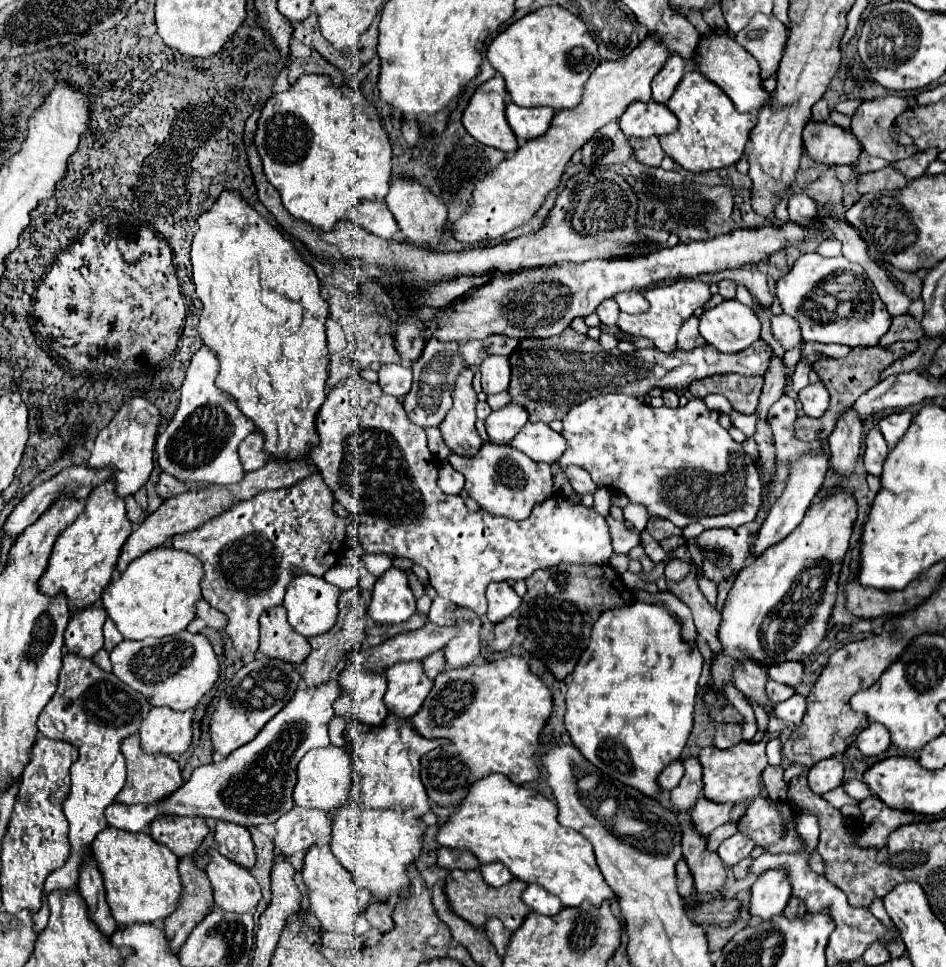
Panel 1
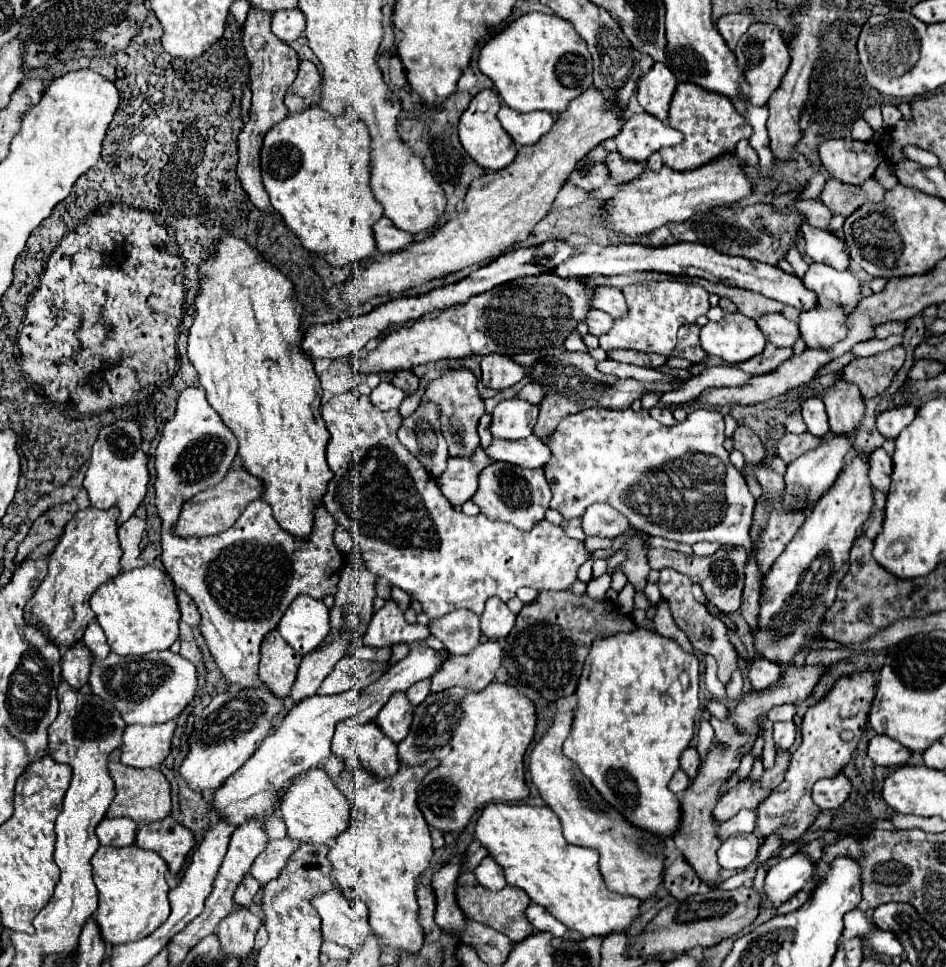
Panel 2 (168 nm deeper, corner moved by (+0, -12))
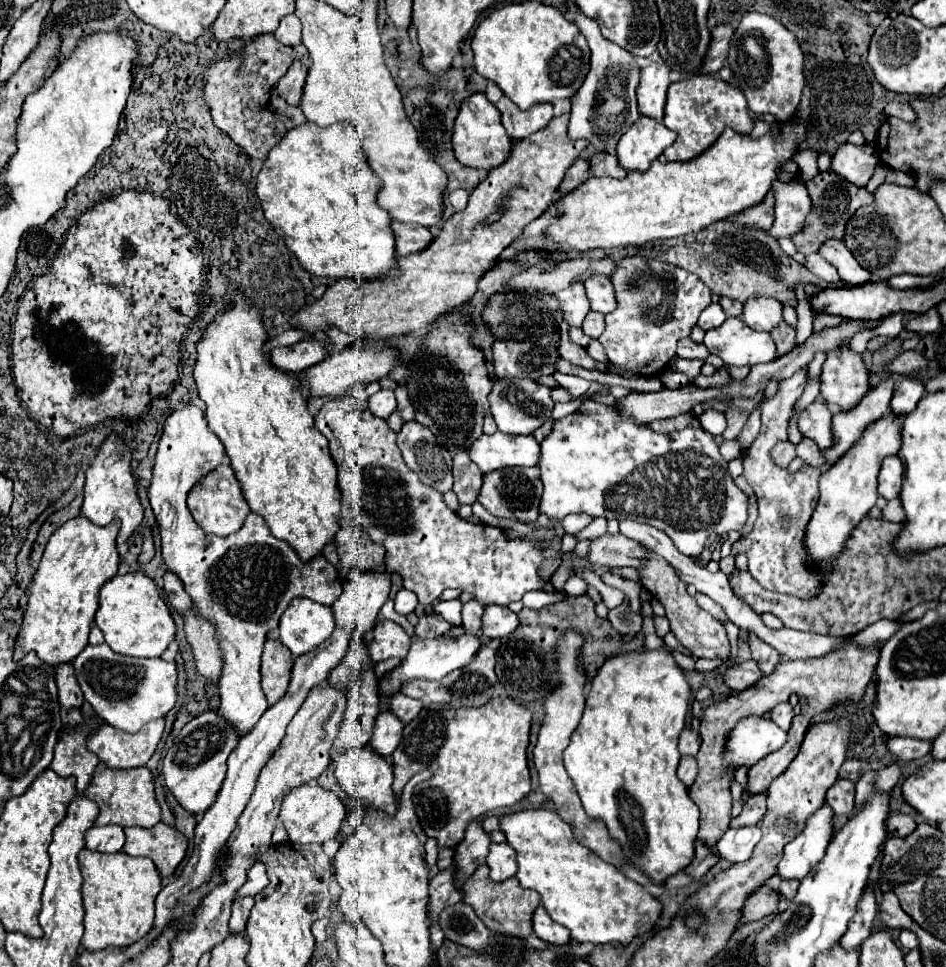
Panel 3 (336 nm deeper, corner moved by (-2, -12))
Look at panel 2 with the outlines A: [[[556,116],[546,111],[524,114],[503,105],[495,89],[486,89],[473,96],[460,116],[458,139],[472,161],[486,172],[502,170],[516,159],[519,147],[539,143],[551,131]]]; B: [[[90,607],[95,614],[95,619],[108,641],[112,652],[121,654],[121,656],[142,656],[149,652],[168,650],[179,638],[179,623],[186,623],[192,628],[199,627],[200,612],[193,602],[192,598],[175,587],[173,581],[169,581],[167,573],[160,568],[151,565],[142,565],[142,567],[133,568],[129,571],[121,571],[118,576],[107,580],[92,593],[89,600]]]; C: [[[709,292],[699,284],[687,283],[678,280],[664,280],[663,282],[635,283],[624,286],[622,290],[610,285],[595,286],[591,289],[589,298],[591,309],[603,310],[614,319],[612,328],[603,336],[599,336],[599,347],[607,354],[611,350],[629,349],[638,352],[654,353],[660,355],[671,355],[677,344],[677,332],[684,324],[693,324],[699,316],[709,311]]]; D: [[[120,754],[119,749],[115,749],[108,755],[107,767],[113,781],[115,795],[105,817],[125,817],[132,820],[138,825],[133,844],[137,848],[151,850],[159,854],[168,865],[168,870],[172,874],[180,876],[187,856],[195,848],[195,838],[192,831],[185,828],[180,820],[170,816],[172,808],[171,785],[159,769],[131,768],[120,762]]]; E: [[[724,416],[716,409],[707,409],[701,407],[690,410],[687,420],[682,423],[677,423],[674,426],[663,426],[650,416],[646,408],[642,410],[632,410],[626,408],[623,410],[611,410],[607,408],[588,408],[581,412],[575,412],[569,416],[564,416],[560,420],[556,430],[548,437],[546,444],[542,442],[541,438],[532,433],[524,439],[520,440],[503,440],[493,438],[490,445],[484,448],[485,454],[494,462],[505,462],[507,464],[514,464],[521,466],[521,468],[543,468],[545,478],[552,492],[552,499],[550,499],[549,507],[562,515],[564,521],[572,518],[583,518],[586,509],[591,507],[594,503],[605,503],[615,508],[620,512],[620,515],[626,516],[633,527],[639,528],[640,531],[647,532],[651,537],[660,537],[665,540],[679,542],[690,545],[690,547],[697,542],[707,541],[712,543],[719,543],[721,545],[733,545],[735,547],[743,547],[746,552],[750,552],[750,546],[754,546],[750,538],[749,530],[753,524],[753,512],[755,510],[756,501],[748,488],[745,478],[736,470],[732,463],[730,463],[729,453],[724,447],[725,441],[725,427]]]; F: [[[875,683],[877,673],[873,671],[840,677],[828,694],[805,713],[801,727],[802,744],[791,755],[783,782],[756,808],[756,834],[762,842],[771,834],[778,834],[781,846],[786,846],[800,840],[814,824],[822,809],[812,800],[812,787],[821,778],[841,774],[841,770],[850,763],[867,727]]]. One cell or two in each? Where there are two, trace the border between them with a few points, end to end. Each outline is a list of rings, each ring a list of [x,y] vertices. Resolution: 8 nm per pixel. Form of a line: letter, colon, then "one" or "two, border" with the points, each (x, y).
A: two, border (502, 104), (497, 111), (497, 119), (501, 127), (518, 147)
B: two, border (175, 587), (174, 593), (180, 620)
C: two, border (621, 290), (627, 312), (625, 315), (614, 319)
D: two, border (169, 815), (155, 821), (143, 823), (138, 827)
E: two, border (546, 444), (545, 446), (550, 452), (550, 457), (543, 467)
F: one

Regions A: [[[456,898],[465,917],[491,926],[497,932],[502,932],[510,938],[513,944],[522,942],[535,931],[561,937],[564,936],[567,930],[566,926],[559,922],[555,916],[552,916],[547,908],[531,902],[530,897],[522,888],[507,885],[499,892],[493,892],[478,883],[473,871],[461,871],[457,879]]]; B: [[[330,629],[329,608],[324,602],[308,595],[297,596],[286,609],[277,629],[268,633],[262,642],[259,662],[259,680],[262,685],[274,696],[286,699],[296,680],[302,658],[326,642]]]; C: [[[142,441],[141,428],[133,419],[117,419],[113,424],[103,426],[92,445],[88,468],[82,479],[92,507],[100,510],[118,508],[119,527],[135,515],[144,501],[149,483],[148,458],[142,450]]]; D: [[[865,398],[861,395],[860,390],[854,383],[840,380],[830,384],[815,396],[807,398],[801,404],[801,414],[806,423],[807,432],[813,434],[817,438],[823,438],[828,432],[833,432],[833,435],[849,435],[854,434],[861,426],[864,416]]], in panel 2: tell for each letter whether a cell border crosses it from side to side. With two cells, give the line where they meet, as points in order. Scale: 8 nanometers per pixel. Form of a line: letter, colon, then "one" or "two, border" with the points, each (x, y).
A: two, border (531, 902), (525, 909), (525, 915), (529, 923), (536, 930)
B: two, border (277, 628), (279, 634), (303, 656)
C: one
D: two, border (820, 394), (819, 396), (828, 419), (828, 427), (831, 431)

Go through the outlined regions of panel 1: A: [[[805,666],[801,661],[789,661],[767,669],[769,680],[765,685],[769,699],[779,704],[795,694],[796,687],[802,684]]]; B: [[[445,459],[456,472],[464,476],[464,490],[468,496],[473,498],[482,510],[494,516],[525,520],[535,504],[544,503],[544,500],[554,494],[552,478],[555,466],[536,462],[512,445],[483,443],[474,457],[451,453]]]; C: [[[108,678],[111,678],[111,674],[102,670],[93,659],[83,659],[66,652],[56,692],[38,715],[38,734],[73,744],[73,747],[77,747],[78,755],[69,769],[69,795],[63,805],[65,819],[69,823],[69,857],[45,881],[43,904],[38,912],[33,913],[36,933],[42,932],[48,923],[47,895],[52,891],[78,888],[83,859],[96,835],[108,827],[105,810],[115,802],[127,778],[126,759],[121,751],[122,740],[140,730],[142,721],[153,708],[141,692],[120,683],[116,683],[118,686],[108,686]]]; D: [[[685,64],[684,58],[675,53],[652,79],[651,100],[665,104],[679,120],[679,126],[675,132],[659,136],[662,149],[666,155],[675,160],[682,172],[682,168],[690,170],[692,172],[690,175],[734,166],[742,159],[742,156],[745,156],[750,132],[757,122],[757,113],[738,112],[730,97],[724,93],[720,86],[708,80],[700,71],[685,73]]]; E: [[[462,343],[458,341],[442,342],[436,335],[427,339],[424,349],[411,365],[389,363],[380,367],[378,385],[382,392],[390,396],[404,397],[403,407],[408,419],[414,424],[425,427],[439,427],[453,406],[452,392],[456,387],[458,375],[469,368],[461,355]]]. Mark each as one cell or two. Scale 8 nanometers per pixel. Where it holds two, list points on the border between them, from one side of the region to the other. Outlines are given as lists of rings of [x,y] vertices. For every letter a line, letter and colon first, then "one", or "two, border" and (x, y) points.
A: two, border (769, 679), (782, 683), (795, 688)
B: one
C: one
D: two, border (684, 72), (675, 88), (666, 104)
E: two, border (410, 366), (412, 383), (405, 397)

